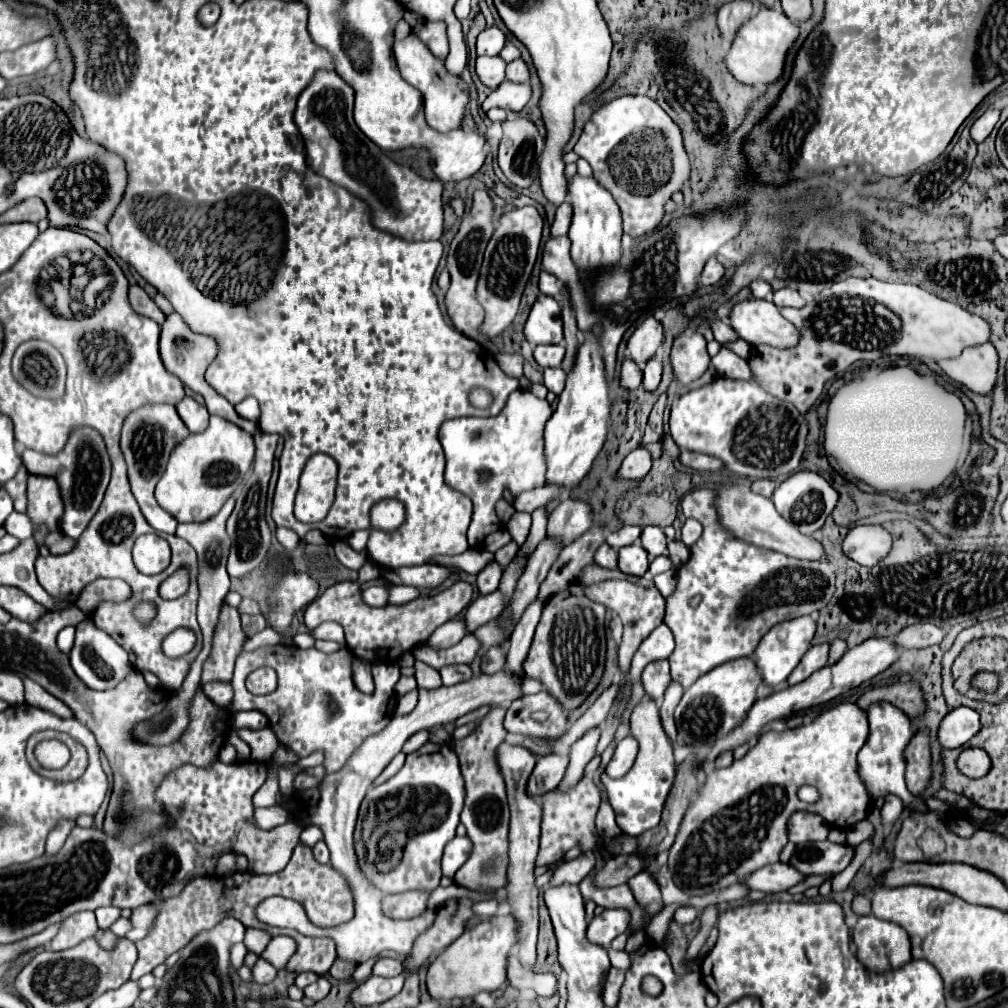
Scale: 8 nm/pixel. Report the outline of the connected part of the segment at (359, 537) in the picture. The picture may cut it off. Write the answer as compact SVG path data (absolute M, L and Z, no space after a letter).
M356 531L356 533L352 533L352 535L346 539L346 543L348 543L354 551L364 551L364 549L366 549L366 541L368 541L368 533L364 533L364 531Z

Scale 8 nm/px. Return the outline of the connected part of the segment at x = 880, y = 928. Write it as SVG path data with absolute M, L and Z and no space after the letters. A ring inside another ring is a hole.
M874 915L858 919L852 941L856 943L858 959L870 971L896 969L912 959L908 933L900 925L876 919Z

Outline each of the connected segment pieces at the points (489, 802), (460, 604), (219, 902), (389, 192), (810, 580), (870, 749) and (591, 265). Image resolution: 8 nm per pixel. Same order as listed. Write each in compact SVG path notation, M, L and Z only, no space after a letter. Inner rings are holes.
M494 707L476 727L472 735L468 735L464 741L454 743L454 751L460 759L462 777L466 783L466 801L460 815L460 821L464 823L468 837L472 841L472 853L468 861L456 871L454 883L474 889L474 891L498 891L506 887L508 883L508 799L506 799L506 785L500 771L500 765L496 761L496 749L506 739L506 729L502 727L506 709Z
M367 562L359 571L358 581L342 581L332 585L322 593L322 601L314 601L304 611L304 624L314 631L324 621L336 621L342 625L346 633L348 649L368 663L376 663L386 657L386 663L398 663L402 653L408 653L422 639L428 639L440 625L456 617L472 597L472 587L464 581L454 583L450 589L434 593L432 597L418 597L404 605L384 605L384 607L368 607L362 601L361 585L377 579L381 575L379 567Z
M298 843L294 849L294 857L280 873L254 875L248 871L236 871L234 875L228 875L228 877L218 877L218 875L194 877L186 883L186 887L182 889L180 895L154 901L154 907L158 911L156 919L154 919L154 929L142 941L136 943L138 961L132 969L132 979L136 981L138 977L150 973L166 957L180 951L196 933L216 925L222 919L222 915L232 915L244 927L264 929L270 937L276 937L278 931L268 931L266 925L260 925L254 919L254 907L270 895L282 895L282 897L290 897L290 899L298 901L306 909L308 919L318 927L342 925L342 923L350 921L352 913L354 913L352 895L348 893L344 879L332 867L316 865L316 861L312 861L310 847L304 843Z
M320 71L302 91L294 111L294 121L304 139L310 167L318 175L368 201L374 223L380 225L380 229L414 241L440 239L444 231L442 183L436 179L424 179L410 167L400 167L388 157L382 159L382 149L356 127L352 105L354 89L336 73Z
M696 489L684 495L682 499L682 513L702 523L704 533L690 547L690 559L676 571L678 585L676 593L666 599L666 617L664 623L670 627L676 639L676 649L670 655L670 673L676 683L688 689L700 675L708 673L710 669L740 657L750 657L758 645L758 641L776 625L788 619L796 619L802 615L814 615L816 611L824 609L834 593L836 593L836 569L828 561L802 561L788 557L784 553L768 551L762 547L754 547L746 541L734 539L730 533L720 529L714 511L712 511L712 489ZM690 597L700 597L698 607L690 607Z
M878 701L878 703L870 705L866 713L868 713L868 723L870 723L870 735L868 735L866 745L858 753L858 773L866 781L870 797L878 799L878 797L886 797L892 793L902 799L904 807L910 807L912 811L918 811L918 813L928 813L926 803L922 799L914 797L906 789L906 783L904 783L902 751L912 737L912 725L910 725L906 713L888 701Z
M580 173L568 179L568 199L572 205L572 225L570 225L570 241L572 241L572 259L582 269L582 273L590 273L596 267L612 265L620 259L620 237L622 237L622 219L620 209L608 189L604 189L594 177L582 177Z

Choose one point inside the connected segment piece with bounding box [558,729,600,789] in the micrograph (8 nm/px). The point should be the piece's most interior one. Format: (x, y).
(582, 751)

